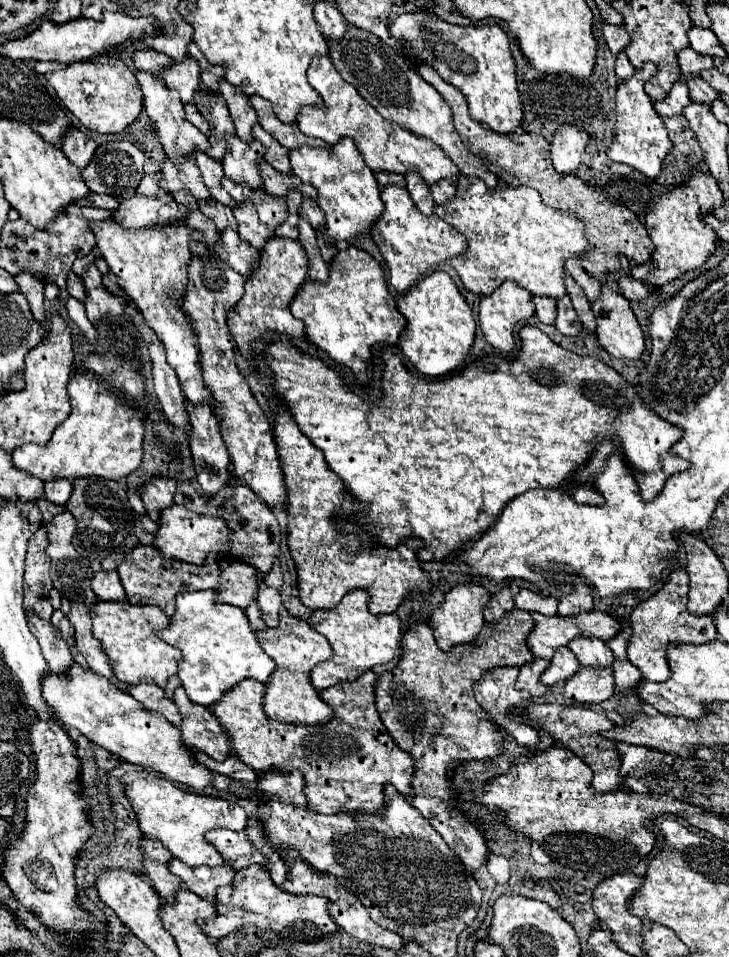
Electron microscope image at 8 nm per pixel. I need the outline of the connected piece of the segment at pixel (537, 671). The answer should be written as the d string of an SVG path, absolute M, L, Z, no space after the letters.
M534 658L530 664L524 664L520 668L520 676L516 680L516 688L518 690L528 690L532 696L542 696L548 686L544 686L540 682L540 674L548 668L548 660L540 660L540 658Z

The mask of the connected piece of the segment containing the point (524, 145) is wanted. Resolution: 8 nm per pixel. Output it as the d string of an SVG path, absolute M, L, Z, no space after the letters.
M414 62L414 68L426 82L430 82L440 92L440 96L444 98L444 102L450 106L450 110L454 114L454 128L460 134L462 142L466 144L466 148L472 154L476 154L488 166L490 172L494 172L508 184L524 184L524 186L536 188L546 204L560 208L564 212L574 212L576 218L584 222L586 240L590 240L590 252L586 252L586 256L582 256L582 258L566 260L566 270L580 284L580 288L584 290L588 300L598 298L600 286L604 282L602 274L620 268L618 254L624 254L634 264L642 264L642 262L650 260L652 240L650 240L644 224L636 218L636 214L630 212L626 206L610 202L606 196L598 194L584 180L580 180L576 174L558 174L554 170L554 166L550 164L548 142L544 136L538 136L534 132L524 132L524 130L518 130L512 134L496 134L494 130L490 130L470 118L468 104L466 104L462 92L458 88L454 88L452 84L444 82L436 74L434 68L430 68L428 64L416 64L416 62Z

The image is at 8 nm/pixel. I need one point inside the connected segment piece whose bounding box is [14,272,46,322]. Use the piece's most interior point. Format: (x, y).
(28, 284)

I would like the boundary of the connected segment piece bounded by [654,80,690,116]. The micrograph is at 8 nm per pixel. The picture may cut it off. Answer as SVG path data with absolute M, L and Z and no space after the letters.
M678 80L674 84L674 88L670 88L670 92L666 94L666 100L660 100L660 102L654 102L656 106L656 112L660 116L674 116L674 114L682 114L682 110L686 108L686 104L690 104L690 98L688 98L688 88L682 80Z

